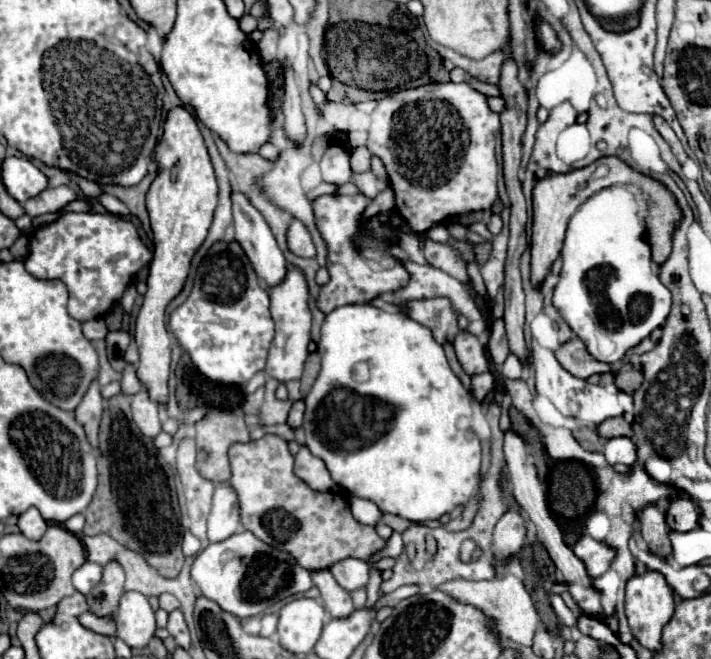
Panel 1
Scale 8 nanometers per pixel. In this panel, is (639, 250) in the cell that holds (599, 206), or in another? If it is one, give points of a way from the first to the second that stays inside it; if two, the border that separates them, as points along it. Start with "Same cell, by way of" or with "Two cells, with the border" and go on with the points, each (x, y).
Same cell, by way of (622, 229)

